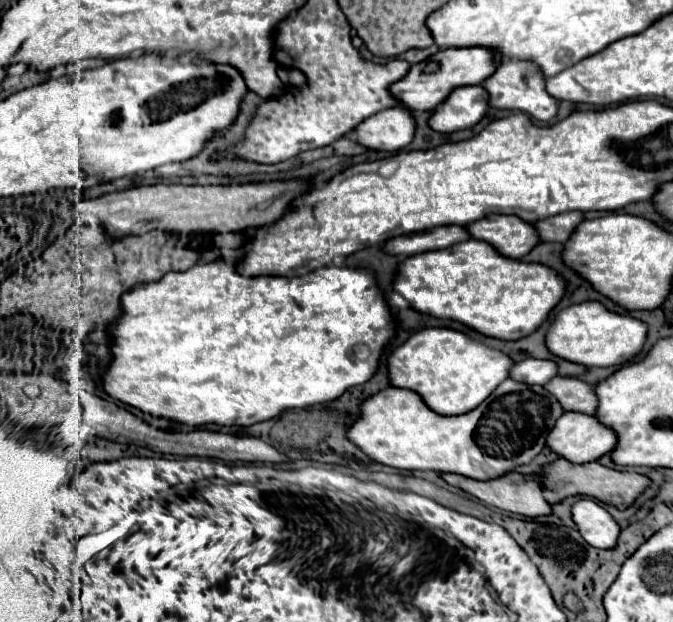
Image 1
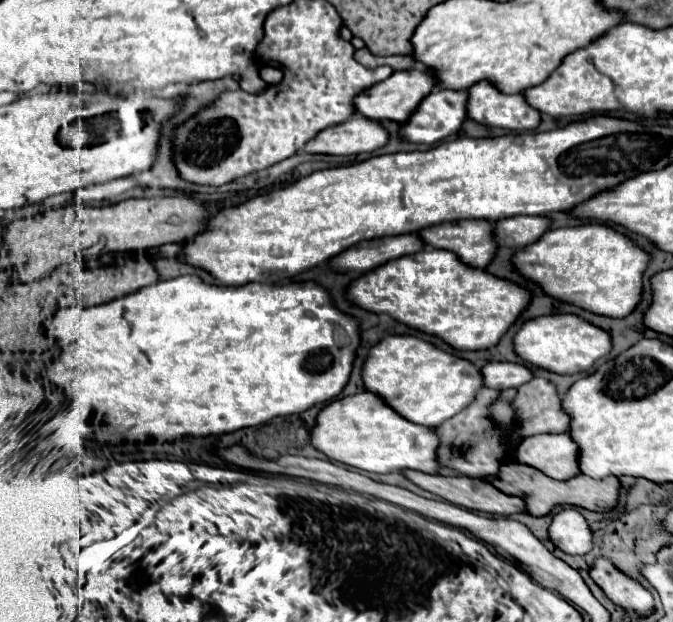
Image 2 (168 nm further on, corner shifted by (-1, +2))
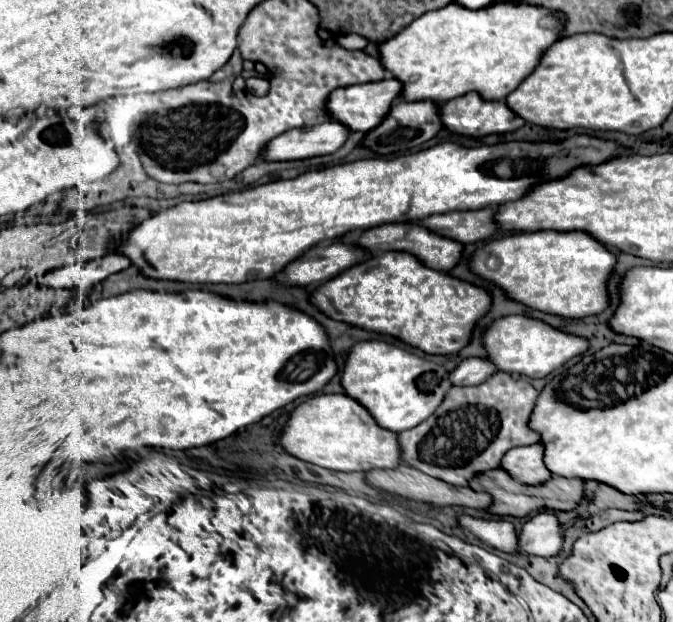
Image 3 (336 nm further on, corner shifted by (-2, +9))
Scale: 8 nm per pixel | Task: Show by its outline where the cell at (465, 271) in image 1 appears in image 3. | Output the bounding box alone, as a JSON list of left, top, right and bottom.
[311,252,491,354]

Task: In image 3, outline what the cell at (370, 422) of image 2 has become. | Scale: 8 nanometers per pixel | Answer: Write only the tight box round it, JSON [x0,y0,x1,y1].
[281,394,403,472]

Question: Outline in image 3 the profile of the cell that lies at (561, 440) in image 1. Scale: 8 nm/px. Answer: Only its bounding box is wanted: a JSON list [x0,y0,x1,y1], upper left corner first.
[501,442,553,484]

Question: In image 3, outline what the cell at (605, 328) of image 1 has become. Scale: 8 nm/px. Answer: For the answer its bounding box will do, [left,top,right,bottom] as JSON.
[483,316,589,378]

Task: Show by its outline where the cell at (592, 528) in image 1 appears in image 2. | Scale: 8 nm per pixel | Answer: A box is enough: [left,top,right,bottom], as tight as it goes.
[548,509,592,555]

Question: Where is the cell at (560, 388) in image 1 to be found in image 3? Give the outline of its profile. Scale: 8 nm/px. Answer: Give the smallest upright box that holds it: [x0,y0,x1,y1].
[399,372,541,486]

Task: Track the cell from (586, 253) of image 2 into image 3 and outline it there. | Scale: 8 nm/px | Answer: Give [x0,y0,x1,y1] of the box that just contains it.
[471,230,617,318]

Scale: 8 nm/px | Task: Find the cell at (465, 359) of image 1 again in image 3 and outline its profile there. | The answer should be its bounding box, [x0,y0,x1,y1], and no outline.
[341,340,453,432]

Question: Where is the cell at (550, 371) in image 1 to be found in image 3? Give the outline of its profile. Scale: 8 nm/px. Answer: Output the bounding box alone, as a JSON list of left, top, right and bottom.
[451,358,497,386]

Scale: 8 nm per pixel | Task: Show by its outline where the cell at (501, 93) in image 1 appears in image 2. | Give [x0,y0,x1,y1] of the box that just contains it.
[468,81,540,131]

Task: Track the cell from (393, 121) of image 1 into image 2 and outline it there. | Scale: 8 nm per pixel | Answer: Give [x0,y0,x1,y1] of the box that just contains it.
[304,115,388,155]

